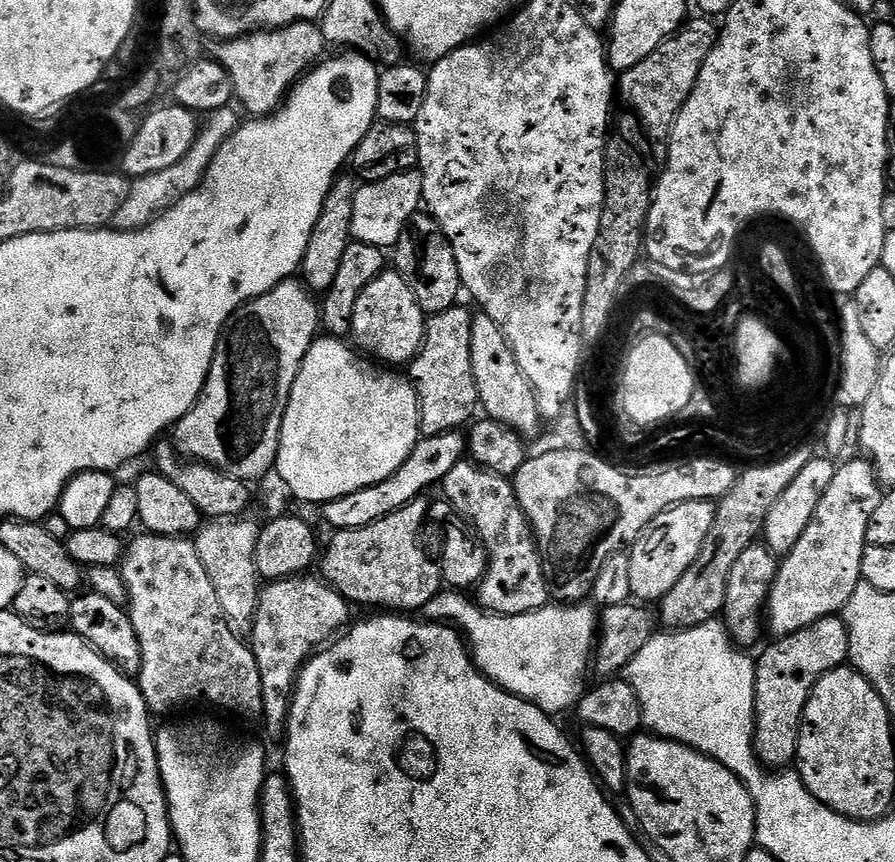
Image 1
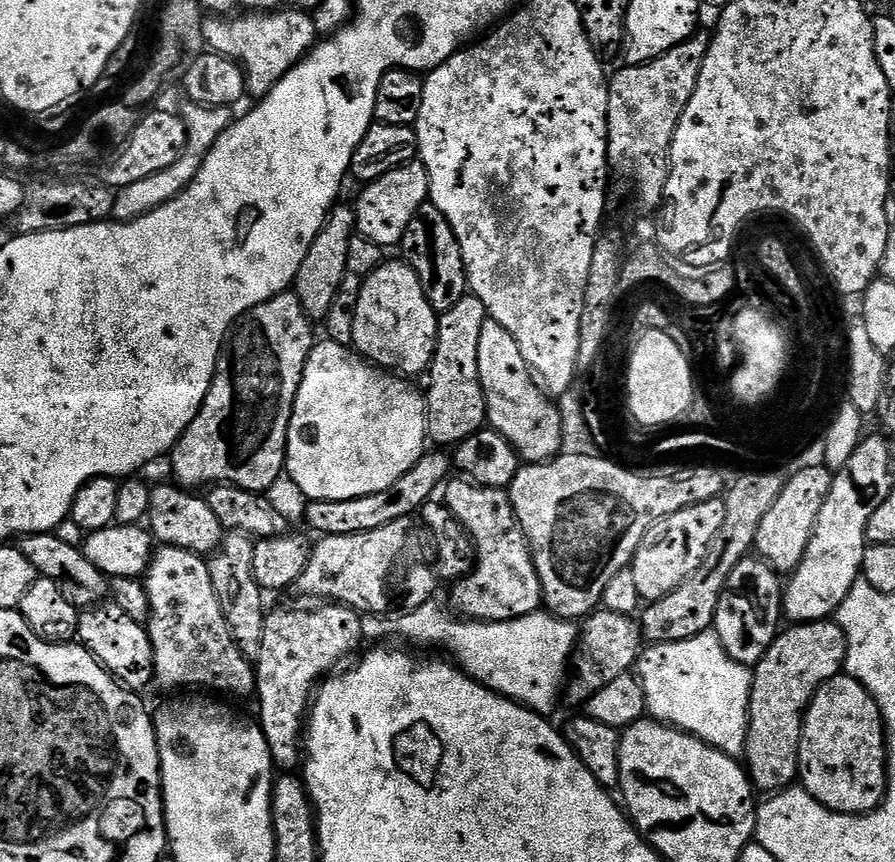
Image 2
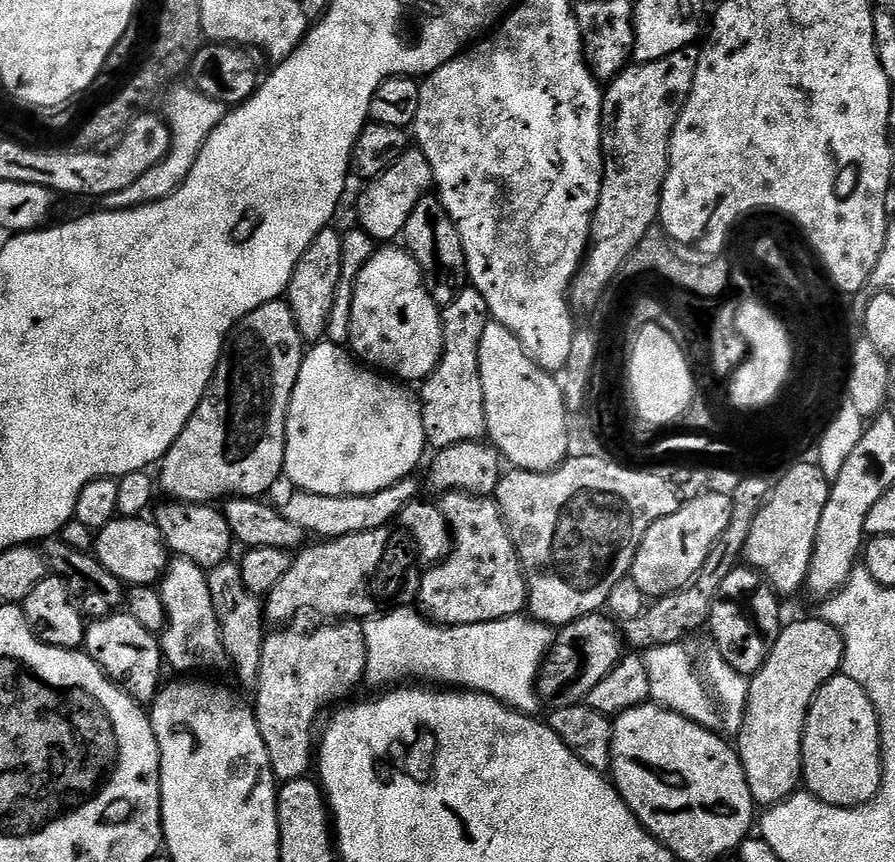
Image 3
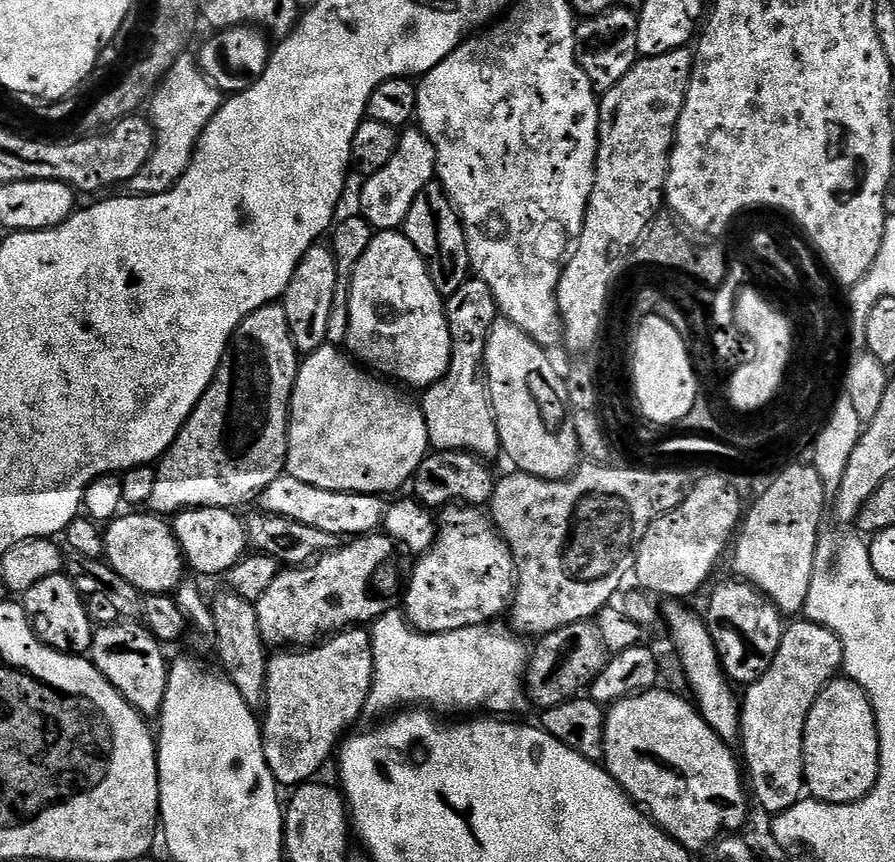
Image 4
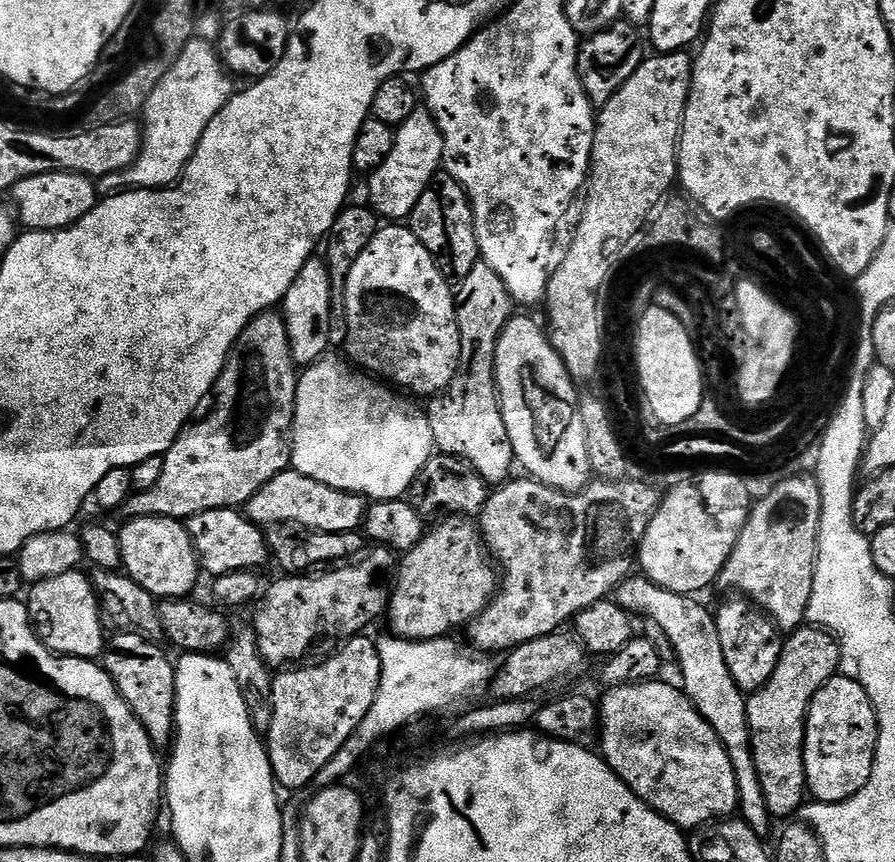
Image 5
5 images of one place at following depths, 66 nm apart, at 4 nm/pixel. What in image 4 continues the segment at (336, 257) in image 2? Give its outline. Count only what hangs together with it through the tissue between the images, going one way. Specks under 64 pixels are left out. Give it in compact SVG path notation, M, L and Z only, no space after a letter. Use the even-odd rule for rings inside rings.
M317 242L298 262L290 286L286 286L282 303L286 310L286 319L290 322L290 334L297 353L316 352L328 344L330 314L336 304L338 286L338 266L327 243Z

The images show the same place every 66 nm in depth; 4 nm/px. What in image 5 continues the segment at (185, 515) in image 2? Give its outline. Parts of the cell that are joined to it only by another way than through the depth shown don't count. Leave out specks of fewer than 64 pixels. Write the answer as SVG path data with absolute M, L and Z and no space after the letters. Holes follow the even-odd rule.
M215 508L206 510L202 514L194 514L186 524L188 534L194 544L196 556L200 560L201 569L209 577L230 574L238 570L260 570L264 563L269 563L270 553L266 543L266 536L257 525L248 519L243 511L235 508Z

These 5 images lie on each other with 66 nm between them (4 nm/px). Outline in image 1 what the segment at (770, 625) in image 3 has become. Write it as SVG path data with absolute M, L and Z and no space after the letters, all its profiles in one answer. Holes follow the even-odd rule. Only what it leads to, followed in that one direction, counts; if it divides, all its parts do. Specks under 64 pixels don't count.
M763 542L750 545L742 553L742 558L738 558L738 562L734 562L734 570L730 570L730 582L726 582L726 602L724 603L722 619L724 621L724 627L728 629L728 633L731 634L732 640L736 643L737 648L752 650L752 647L763 638L764 632L766 636L768 599L772 594L772 584L776 581L777 571L778 557Z

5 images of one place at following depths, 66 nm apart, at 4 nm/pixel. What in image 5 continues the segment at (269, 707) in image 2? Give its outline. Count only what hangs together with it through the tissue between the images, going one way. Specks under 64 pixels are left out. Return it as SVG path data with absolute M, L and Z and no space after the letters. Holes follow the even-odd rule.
M368 634L353 636L343 641L340 648L329 660L321 664L309 663L307 666L292 666L280 670L272 678L272 721L266 733L266 747L272 774L281 789L304 788L315 781L318 770L342 750L342 746L358 730L358 722L366 718L374 698L378 694L378 682L382 674L382 662L376 649L377 641Z

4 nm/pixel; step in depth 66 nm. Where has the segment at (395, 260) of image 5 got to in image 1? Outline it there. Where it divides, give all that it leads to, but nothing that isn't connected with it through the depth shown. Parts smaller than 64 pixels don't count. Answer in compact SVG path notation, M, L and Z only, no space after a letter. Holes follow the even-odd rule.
M385 270L376 276L362 290L358 298L358 306L354 306L351 335L375 358L381 365L396 366L411 364L424 346L424 329L426 314L422 306L418 306L418 298L414 290L404 281L404 277L395 270Z

